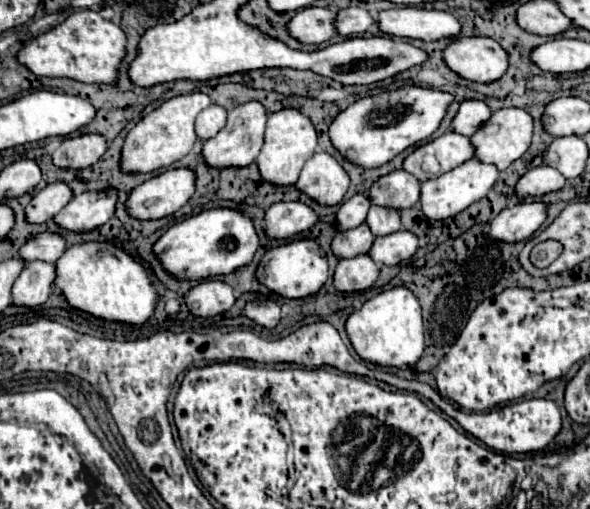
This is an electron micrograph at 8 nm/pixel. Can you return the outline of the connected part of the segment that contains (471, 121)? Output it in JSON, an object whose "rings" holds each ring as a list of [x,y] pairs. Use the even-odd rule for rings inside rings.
{"rings":[[[466,100],[460,104],[460,110],[452,120],[454,132],[472,136],[482,124],[486,124],[486,120],[490,120],[492,114],[492,108],[484,100]]]}

